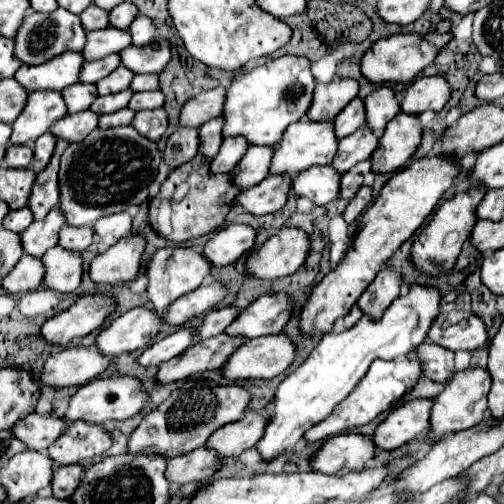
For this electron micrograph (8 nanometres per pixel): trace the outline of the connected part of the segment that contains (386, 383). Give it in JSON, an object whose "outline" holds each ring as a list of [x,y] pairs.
{"outline":[[[405,357],[405,359],[393,359],[393,361],[375,359],[371,363],[365,379],[361,379],[361,383],[357,383],[357,387],[351,391],[351,395],[341,405],[337,405],[337,409],[331,413],[331,417],[327,417],[321,423],[313,425],[305,433],[305,441],[313,443],[317,439],[327,439],[331,435],[339,435],[345,429],[361,427],[361,425],[371,423],[379,413],[387,411],[405,393],[409,393],[417,385],[417,381],[421,379],[421,375],[423,375],[423,367],[421,367],[421,363],[417,363],[417,357]]]}

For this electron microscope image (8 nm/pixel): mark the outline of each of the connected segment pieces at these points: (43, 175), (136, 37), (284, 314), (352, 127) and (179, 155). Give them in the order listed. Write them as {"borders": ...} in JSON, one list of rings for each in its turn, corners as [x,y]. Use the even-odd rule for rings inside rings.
{"borders":[[[[59,139],[49,167],[37,175],[37,181],[35,181],[31,197],[29,197],[29,209],[33,211],[35,219],[45,219],[45,215],[59,203],[57,173],[59,173],[59,157],[65,151],[65,147],[69,147],[69,141]]],[[[139,15],[139,17],[131,23],[129,33],[131,33],[131,37],[133,37],[133,45],[141,47],[143,43],[151,43],[151,41],[155,39],[157,27],[155,27],[153,19],[149,19],[149,17],[145,17],[145,15]]],[[[269,293],[253,301],[241,311],[235,323],[227,327],[229,335],[243,337],[263,337],[271,333],[281,333],[293,315],[293,299],[285,293]]],[[[355,97],[337,117],[335,117],[335,131],[337,137],[343,139],[345,135],[351,135],[361,125],[365,125],[365,103],[361,97]]],[[[179,127],[169,139],[165,147],[165,159],[173,161],[173,167],[193,159],[199,151],[199,135],[195,127]]]]}

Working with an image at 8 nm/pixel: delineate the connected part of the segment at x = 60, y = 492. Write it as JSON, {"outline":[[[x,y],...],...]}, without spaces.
{"outline":[[[65,465],[65,467],[57,467],[55,475],[53,475],[53,495],[59,499],[69,499],[69,495],[73,495],[73,491],[79,487],[81,483],[81,475],[83,475],[83,465]]]}

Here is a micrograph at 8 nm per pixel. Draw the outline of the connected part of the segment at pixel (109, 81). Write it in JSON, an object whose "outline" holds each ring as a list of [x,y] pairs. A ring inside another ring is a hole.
{"outline":[[[117,67],[111,75],[107,75],[105,79],[101,79],[97,83],[97,91],[99,95],[109,95],[109,93],[115,93],[115,91],[123,91],[129,87],[129,83],[133,81],[133,71],[129,71],[127,67]]]}

